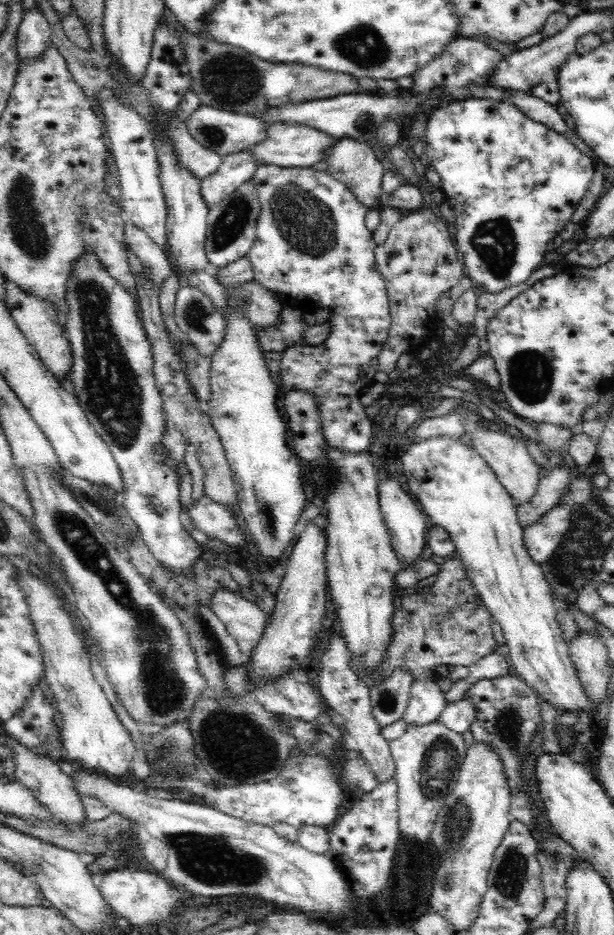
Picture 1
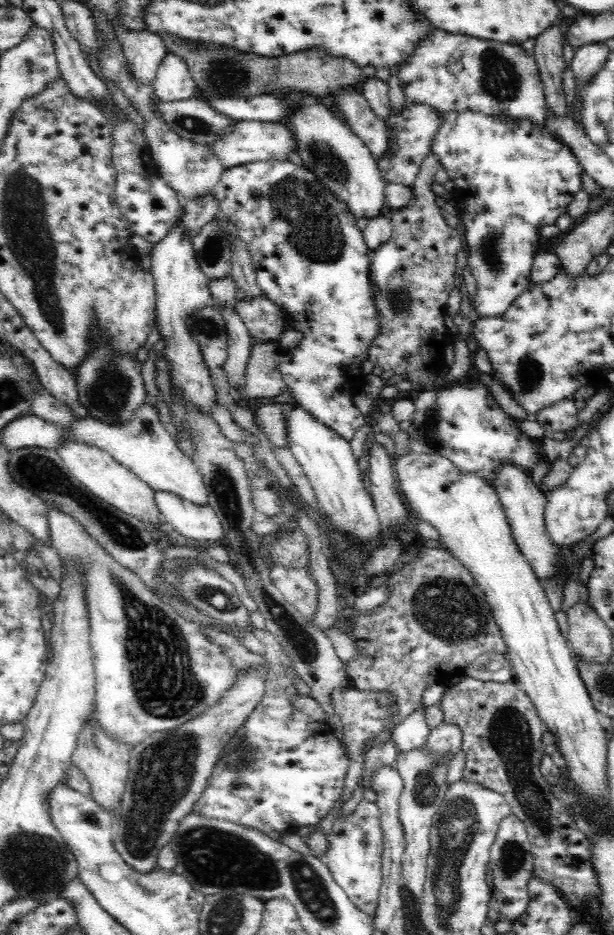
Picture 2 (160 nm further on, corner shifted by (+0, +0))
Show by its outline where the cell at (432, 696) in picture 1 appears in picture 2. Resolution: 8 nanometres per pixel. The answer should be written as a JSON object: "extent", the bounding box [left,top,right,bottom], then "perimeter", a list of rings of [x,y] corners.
{"extent":[391,706,429,759],"perimeter":[[[419,706],[408,716],[408,720],[393,727],[391,740],[396,750],[396,759],[425,744],[429,728],[424,719],[424,709],[423,706]]]}

